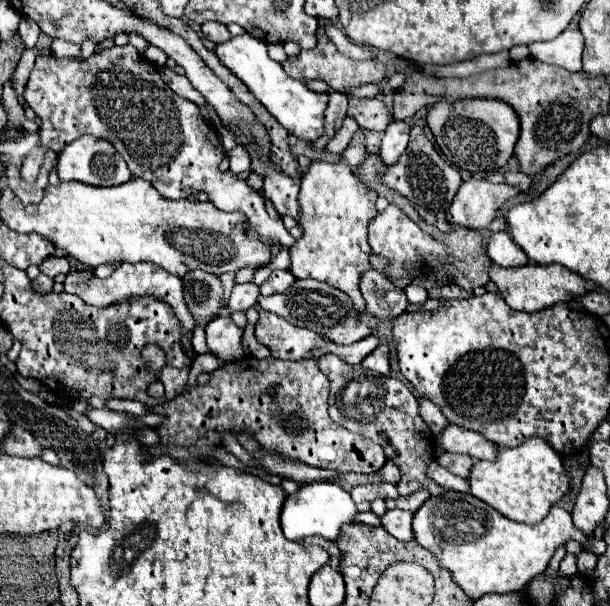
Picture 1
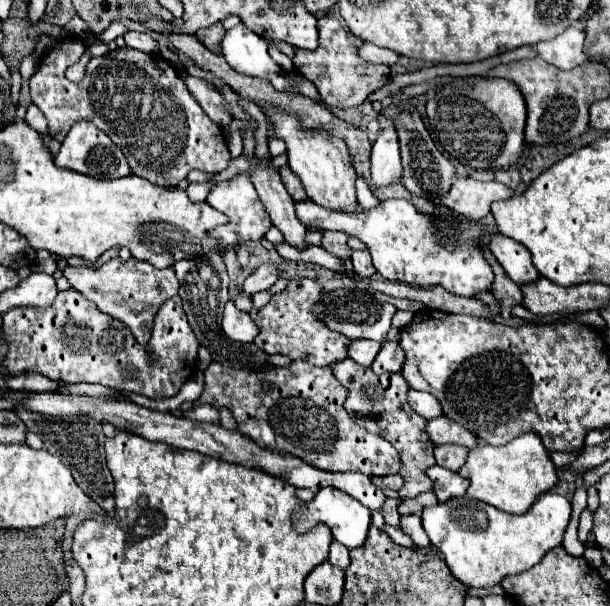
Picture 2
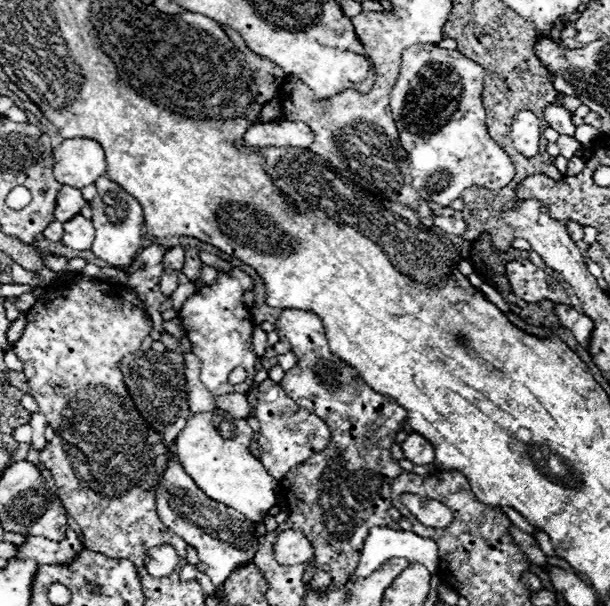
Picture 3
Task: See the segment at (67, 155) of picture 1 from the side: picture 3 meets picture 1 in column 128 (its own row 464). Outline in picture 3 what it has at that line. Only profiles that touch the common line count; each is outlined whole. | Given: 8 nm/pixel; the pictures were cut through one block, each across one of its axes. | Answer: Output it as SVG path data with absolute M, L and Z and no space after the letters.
M174 458L168 466L168 470L162 476L158 492L158 504L156 512L160 520L180 538L184 538L190 546L198 550L198 558L208 566L206 574L214 582L214 586L222 586L228 576L242 564L252 562L256 550L258 550L258 536L256 528L244 514L236 510L228 510L228 506L222 506L218 502L212 502L194 482L184 474L178 458Z

